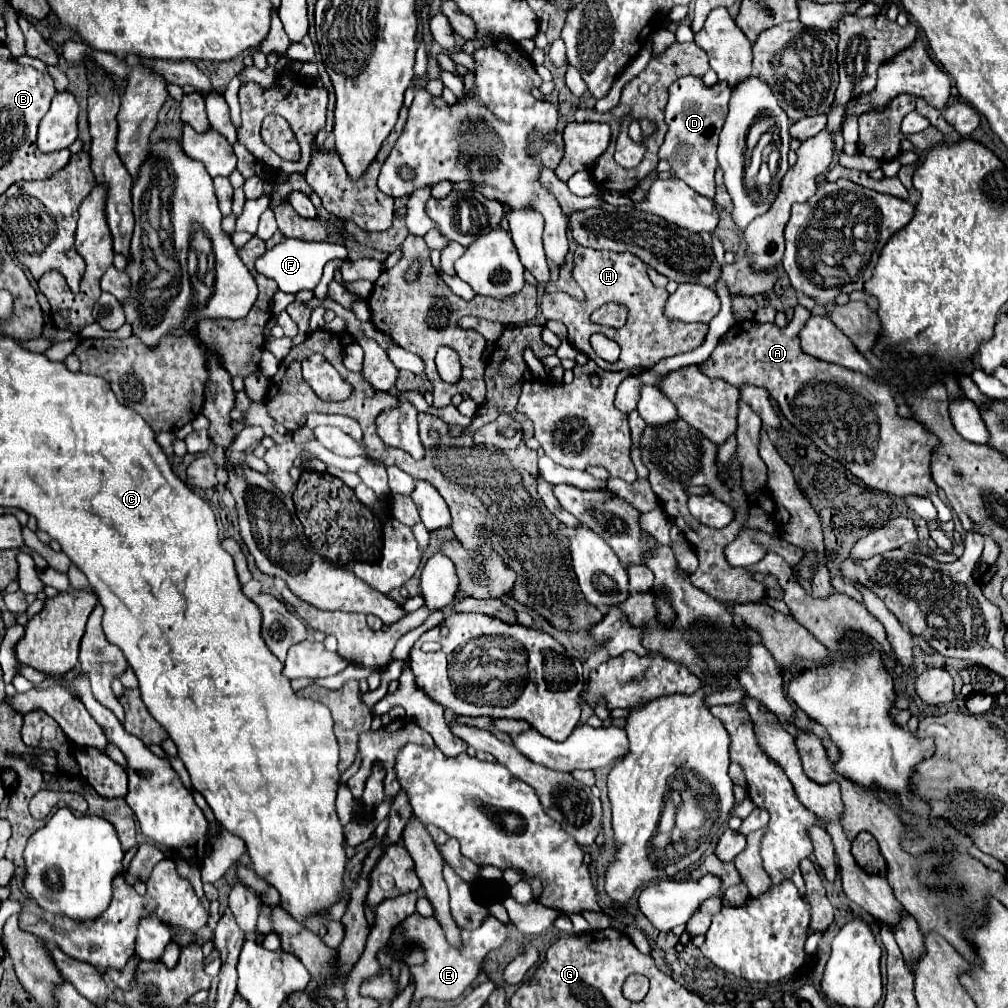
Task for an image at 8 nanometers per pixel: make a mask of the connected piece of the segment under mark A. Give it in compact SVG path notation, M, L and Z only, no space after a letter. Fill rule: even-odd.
M796 306L794 317L784 328L779 328L773 323L758 324L756 320L736 322L718 342L716 350L710 354L708 360L698 364L700 372L708 378L720 378L732 386L754 384L768 390L768 394L778 402L786 420L796 426L804 436L808 436L822 452L830 458L838 460L846 466L854 476L858 476L870 488L896 494L900 498L918 494L926 496L928 492L936 492L938 486L932 482L930 474L930 456L932 450L938 446L938 438L926 432L924 426L912 422L912 418L900 418L894 406L894 396L890 386L878 384L868 380L860 372L852 372L848 368L820 362L812 358L800 348L800 330L804 322L810 318L810 312L802 306Z

